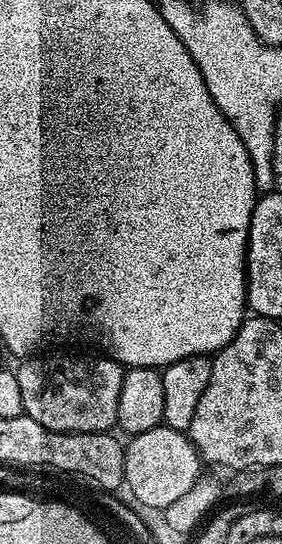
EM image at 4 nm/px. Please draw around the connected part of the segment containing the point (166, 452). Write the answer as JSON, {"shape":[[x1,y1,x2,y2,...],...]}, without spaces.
{"shape":[[161,424,150,431,142,431,124,445,124,481,130,483,138,503,162,510,177,502,202,477,200,453,187,432]]}

